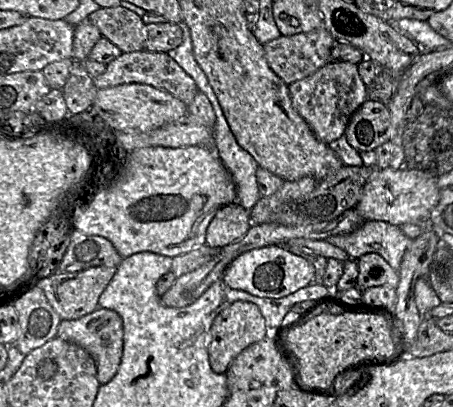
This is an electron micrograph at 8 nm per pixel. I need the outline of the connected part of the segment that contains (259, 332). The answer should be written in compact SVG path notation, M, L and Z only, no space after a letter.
M246 301L232 303L218 314L211 327L209 362L212 370L217 374L225 374L243 350L266 338L270 331L257 305Z

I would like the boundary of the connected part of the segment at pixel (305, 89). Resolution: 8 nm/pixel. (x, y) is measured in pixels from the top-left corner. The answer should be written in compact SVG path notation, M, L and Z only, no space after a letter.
M331 61L312 75L288 85L293 107L326 144L345 133L351 116L368 99L367 85L360 77L357 65Z

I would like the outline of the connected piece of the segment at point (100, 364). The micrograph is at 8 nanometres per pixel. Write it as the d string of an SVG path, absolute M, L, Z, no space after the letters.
M97 308L79 319L61 320L56 336L82 347L91 355L96 363L97 379L101 385L108 383L117 373L123 353L123 321L114 310Z

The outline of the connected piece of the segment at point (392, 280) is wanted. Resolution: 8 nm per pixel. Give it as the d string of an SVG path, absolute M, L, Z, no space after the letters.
M364 254L357 259L357 264L356 287L360 291L376 286L390 286L396 289L399 273L379 254Z

